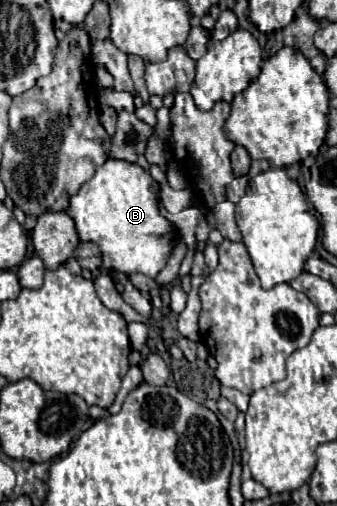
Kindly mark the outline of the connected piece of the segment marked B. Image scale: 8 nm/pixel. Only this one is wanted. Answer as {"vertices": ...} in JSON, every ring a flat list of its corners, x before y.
{"vertices":[[108,159,104,165,96,169,96,175,90,181,86,181,76,195,70,197,70,207,66,213,74,219,80,241,92,241,100,247,104,269,116,269,126,275,144,273,148,277,156,277,156,273,166,265,168,253,172,251,178,237,176,227,160,215,156,195,158,183,140,165]]}

